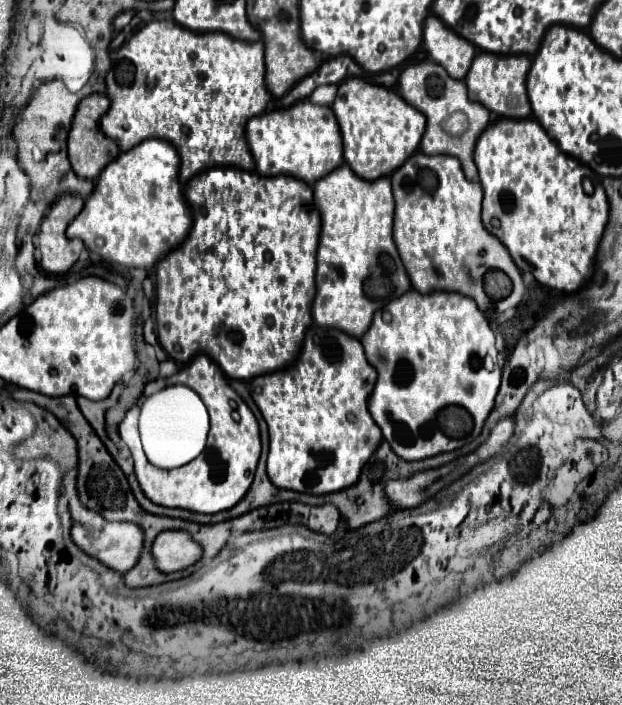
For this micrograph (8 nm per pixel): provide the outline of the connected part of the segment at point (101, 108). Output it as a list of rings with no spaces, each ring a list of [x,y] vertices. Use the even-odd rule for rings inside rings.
[[[90,95],[86,99],[80,101],[76,115],[72,119],[72,127],[68,131],[68,159],[72,163],[72,169],[78,177],[82,179],[90,179],[96,181],[100,171],[112,161],[116,159],[116,155],[120,153],[120,149],[116,147],[116,143],[112,139],[108,139],[102,131],[100,131],[100,117],[104,115],[104,111],[108,111],[108,97],[104,95]]]

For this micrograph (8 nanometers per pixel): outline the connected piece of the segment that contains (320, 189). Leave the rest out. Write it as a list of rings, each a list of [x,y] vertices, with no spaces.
[[[344,163],[314,183],[314,203],[320,211],[322,231],[312,319],[320,327],[334,327],[360,339],[370,327],[374,311],[410,289],[410,279],[392,241],[390,179],[360,179]]]

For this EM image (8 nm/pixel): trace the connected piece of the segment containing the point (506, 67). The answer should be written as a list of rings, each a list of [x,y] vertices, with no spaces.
[[[480,51],[472,61],[468,75],[464,77],[470,99],[482,103],[488,111],[494,111],[496,115],[508,115],[508,117],[530,115],[532,111],[528,95],[524,91],[524,75],[528,75],[528,63],[532,63],[530,55],[496,55]]]

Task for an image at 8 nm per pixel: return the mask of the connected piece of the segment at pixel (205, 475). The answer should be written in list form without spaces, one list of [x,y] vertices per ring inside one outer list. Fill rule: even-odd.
[[[198,355],[170,379],[150,381],[144,387],[142,397],[136,401],[136,405],[126,413],[124,421],[118,425],[118,435],[132,453],[134,473],[144,495],[156,505],[182,507],[196,513],[218,513],[218,511],[226,511],[234,507],[250,489],[256,463],[260,457],[260,429],[258,429],[256,417],[252,415],[248,405],[242,401],[242,397],[228,385],[220,367],[216,367],[216,363],[212,363],[212,359],[208,359],[206,355]],[[174,383],[186,385],[200,395],[200,399],[204,401],[210,413],[210,433],[208,433],[206,449],[192,463],[172,471],[164,471],[150,465],[150,461],[146,459],[142,451],[142,443],[138,435],[138,413],[146,397]]]

